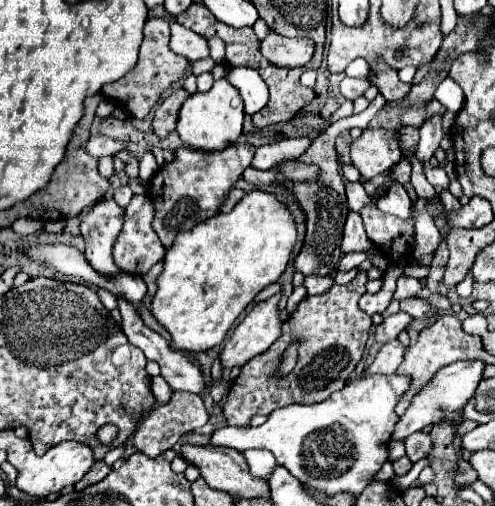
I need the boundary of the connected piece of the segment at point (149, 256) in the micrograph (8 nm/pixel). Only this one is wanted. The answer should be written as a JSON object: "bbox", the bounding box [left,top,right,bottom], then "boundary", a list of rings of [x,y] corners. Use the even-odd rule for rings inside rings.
{"bbox":[113,195,165,275],"boundary":[[[133,195],[131,203],[125,209],[123,217],[123,229],[113,245],[113,259],[115,265],[129,275],[145,275],[155,263],[165,259],[165,249],[159,243],[159,237],[151,229],[151,219],[153,219],[153,207],[151,201],[145,199],[145,195]]]}

